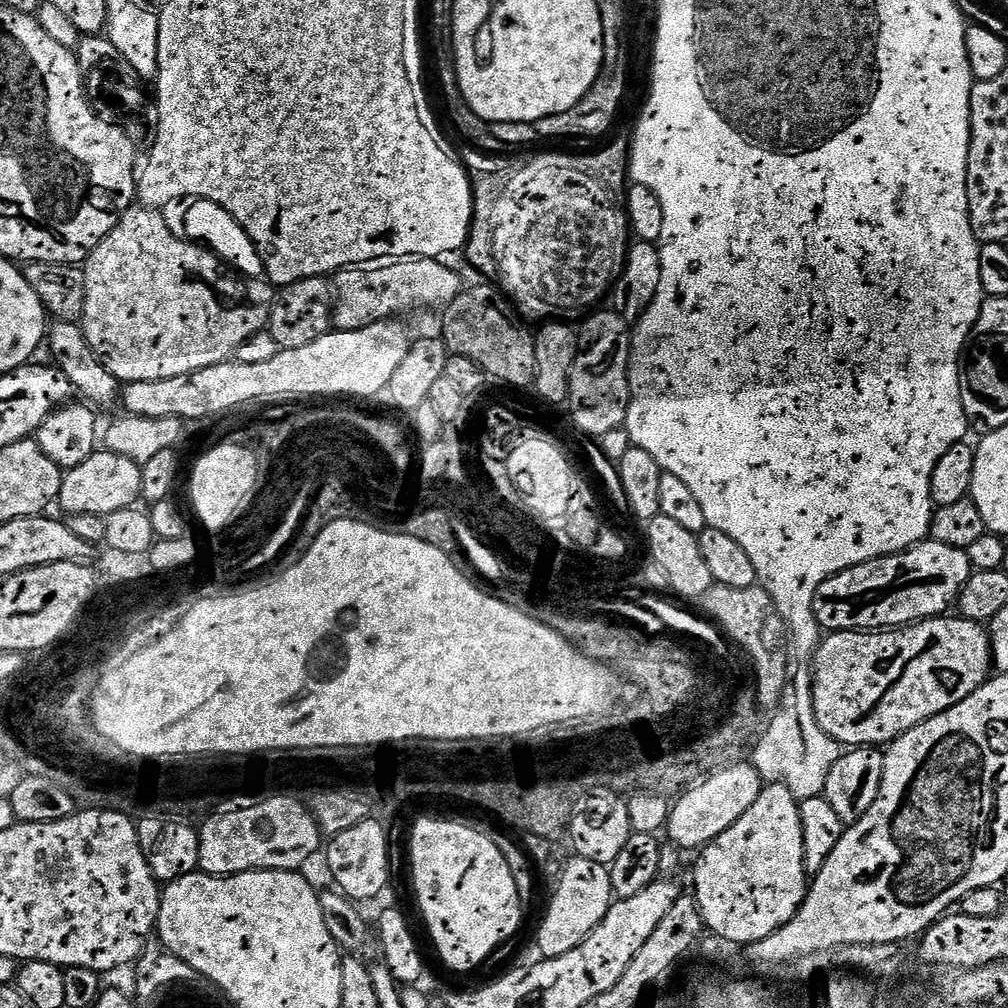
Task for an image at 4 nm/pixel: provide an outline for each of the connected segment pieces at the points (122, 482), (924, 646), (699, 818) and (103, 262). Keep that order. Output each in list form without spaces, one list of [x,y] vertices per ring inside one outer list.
[[[97,450],[82,462],[82,466],[74,466],[64,472],[64,481],[60,487],[58,508],[64,514],[94,514],[107,517],[118,510],[133,507],[141,499],[142,468],[122,454],[107,450]]]
[[[945,614],[891,630],[825,635],[812,662],[812,702],[818,726],[841,746],[887,746],[914,726],[958,706],[962,698],[970,698],[989,679],[992,645],[983,623],[953,616]]]
[[[748,762],[717,767],[704,778],[704,781],[688,792],[683,791],[669,811],[667,839],[682,850],[701,849],[714,838],[718,838],[718,834],[730,830],[730,826],[734,826],[734,822],[738,822],[738,818],[742,818],[742,814],[746,814],[746,810],[750,810],[754,802],[758,802],[762,787],[758,770]]]
[[[143,206],[127,208],[120,215],[120,220],[114,226],[114,230],[110,230],[110,234],[106,234],[106,238],[102,238],[102,242],[98,242],[96,249],[88,255],[82,265],[86,282],[86,306],[84,307],[82,327],[86,334],[86,342],[90,342],[94,354],[98,354],[98,358],[104,363],[106,370],[110,370],[110,374],[114,374],[114,378],[124,384],[178,378],[178,374],[190,374],[194,370],[202,370],[206,366],[231,361],[235,357],[236,351],[242,346],[242,342],[246,342],[254,334],[265,331],[268,315],[272,309],[274,288],[271,283],[260,278],[248,279],[244,275],[239,275],[208,248],[193,243],[183,235],[175,236],[171,226],[164,221],[164,215],[163,211],[154,208]]]

